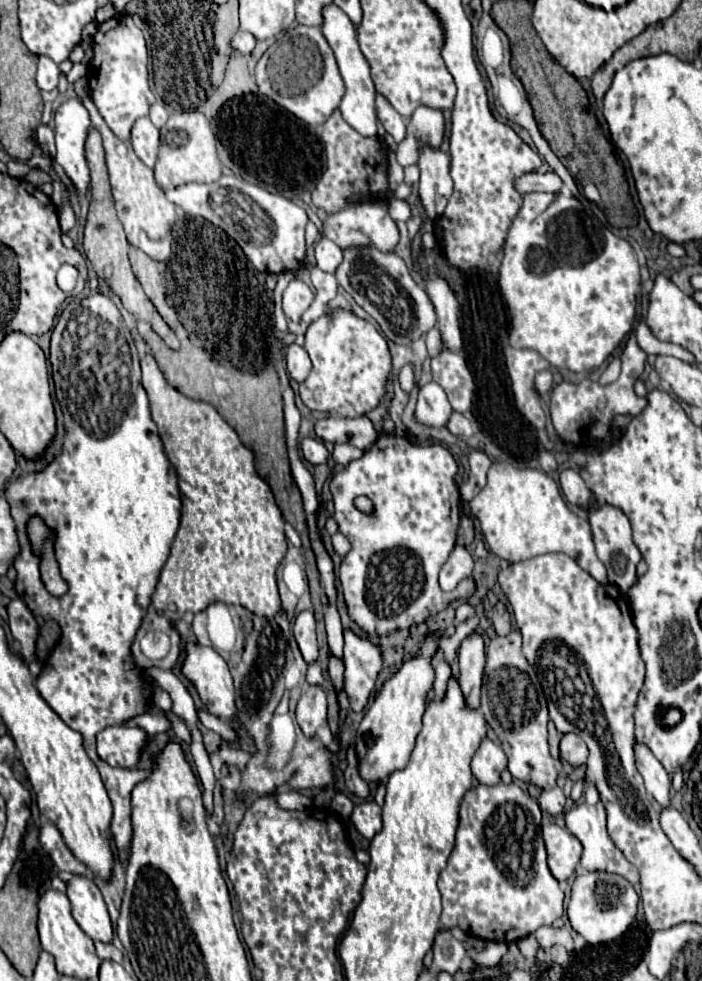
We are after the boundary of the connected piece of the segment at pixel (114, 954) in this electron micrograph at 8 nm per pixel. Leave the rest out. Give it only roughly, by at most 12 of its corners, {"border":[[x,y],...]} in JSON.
{"border":[[96,942],[102,960],[122,962],[122,952],[114,944]]}

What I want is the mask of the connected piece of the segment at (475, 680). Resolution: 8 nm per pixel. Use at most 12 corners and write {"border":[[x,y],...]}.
{"border":[[470,632],[458,650],[460,688],[480,706],[486,666],[484,636]]}

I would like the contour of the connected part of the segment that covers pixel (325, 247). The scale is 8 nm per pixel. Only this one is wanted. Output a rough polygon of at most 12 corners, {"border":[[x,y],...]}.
{"border":[[328,238],[316,244],[316,266],[336,272],[342,250]]}

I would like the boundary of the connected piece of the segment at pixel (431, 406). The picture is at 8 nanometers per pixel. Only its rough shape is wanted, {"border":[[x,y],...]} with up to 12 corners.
{"border":[[436,382],[418,392],[416,422],[444,428],[452,416],[448,396]]}

